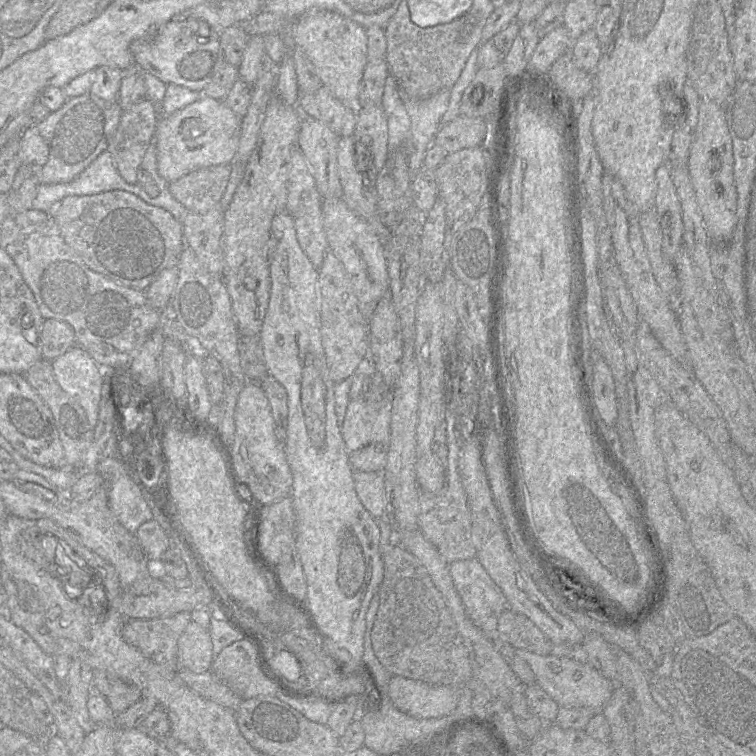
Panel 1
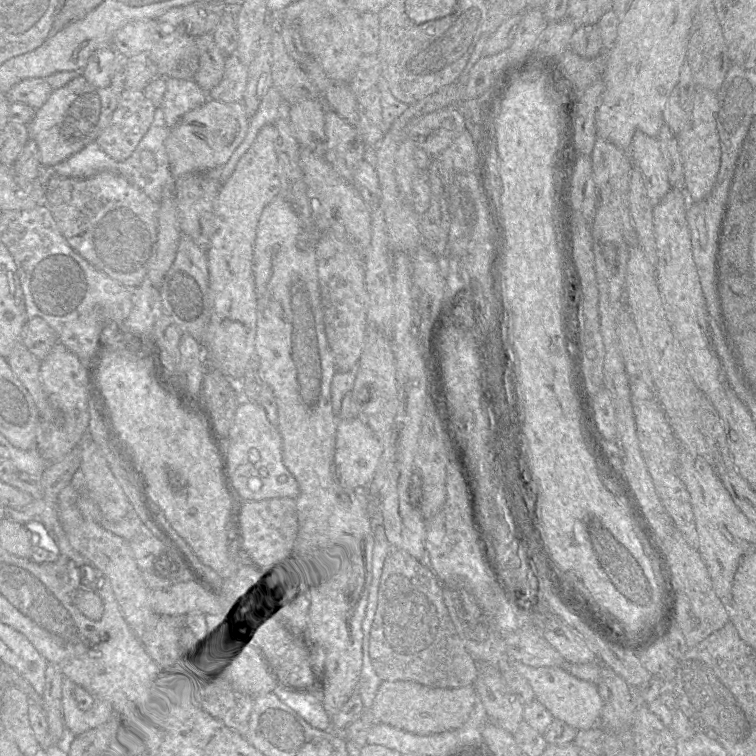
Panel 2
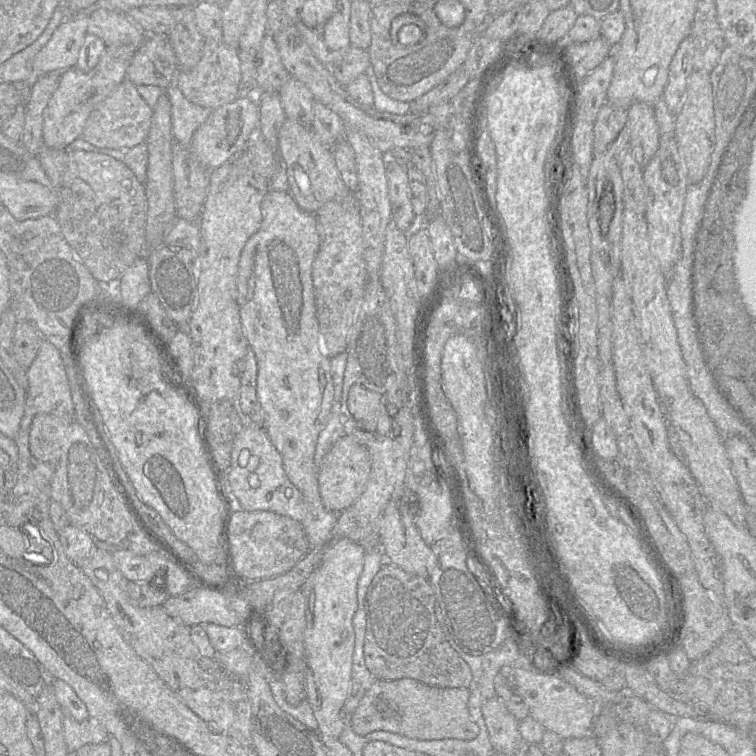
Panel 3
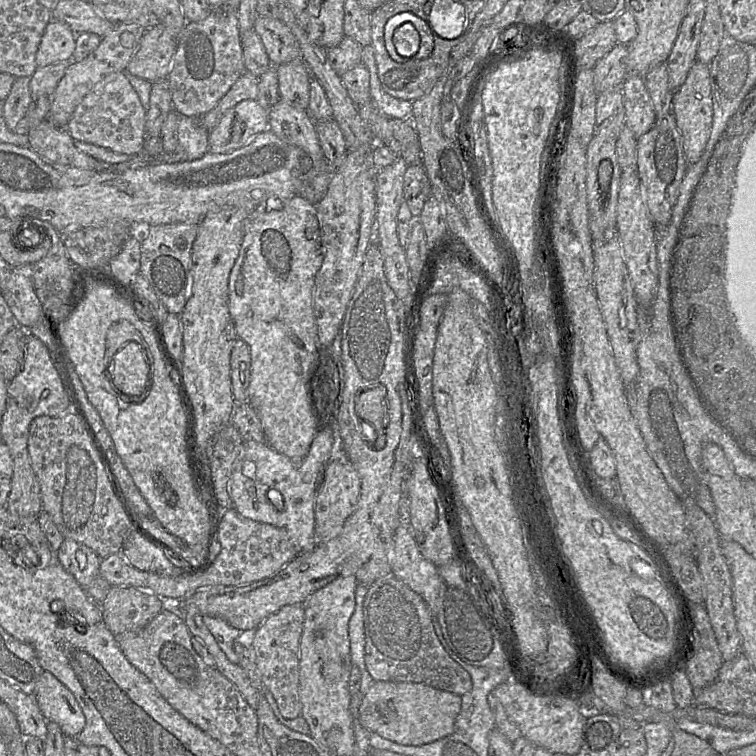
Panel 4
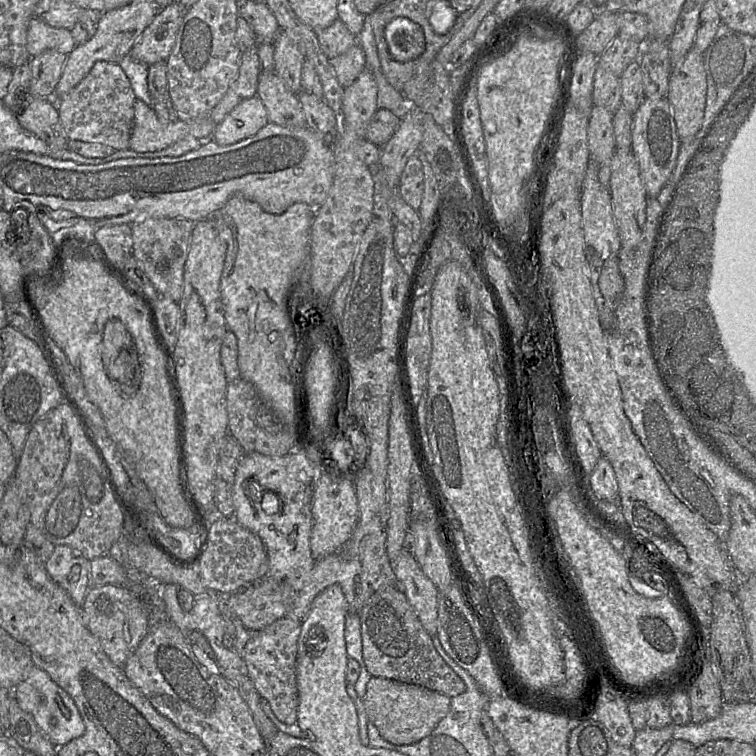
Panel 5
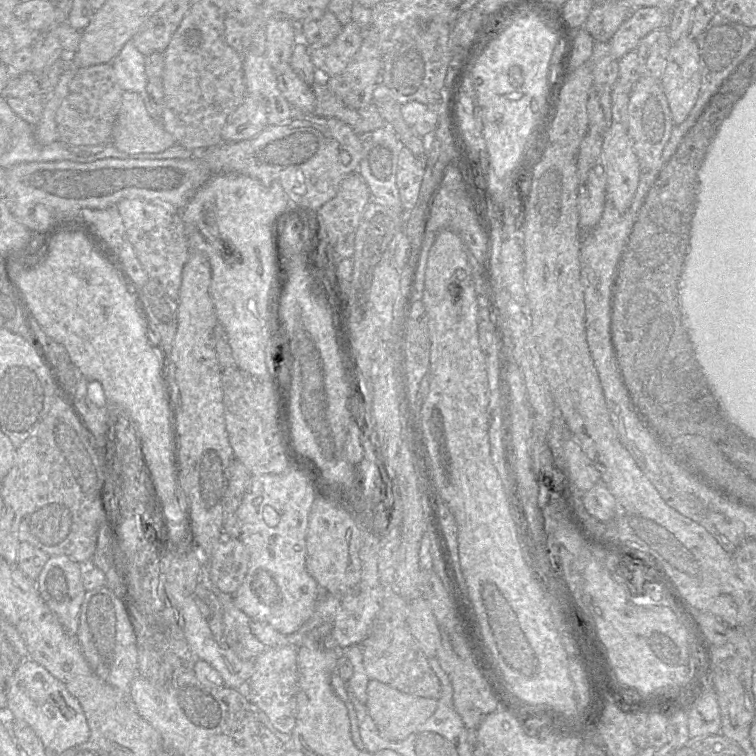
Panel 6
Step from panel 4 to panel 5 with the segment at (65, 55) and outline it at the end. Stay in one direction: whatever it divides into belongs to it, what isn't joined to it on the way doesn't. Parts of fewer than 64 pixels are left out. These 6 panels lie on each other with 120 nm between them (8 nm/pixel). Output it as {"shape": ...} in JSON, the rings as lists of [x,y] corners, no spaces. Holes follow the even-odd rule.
{"shape":[[[35,17],[31,18],[26,43],[30,58],[46,50],[56,50],[68,56],[75,47],[71,30],[53,27]]]}

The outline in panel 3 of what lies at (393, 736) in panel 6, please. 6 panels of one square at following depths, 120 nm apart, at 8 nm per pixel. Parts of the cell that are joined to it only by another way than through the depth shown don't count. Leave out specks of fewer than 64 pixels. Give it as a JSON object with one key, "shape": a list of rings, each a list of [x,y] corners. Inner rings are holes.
{"shape":[[[412,678],[376,680],[350,715],[350,724],[360,736],[379,730],[417,740],[473,740],[479,728],[469,718],[468,698],[468,688],[433,687]]]}

